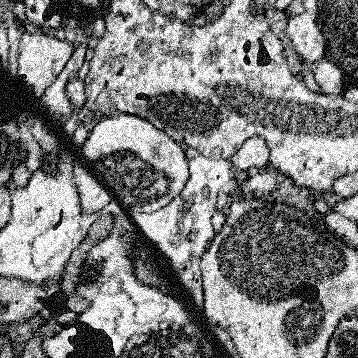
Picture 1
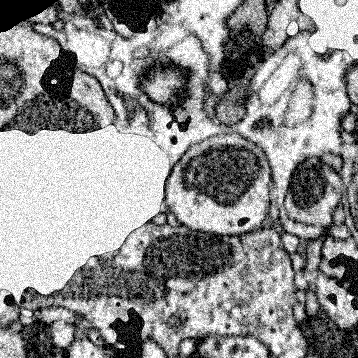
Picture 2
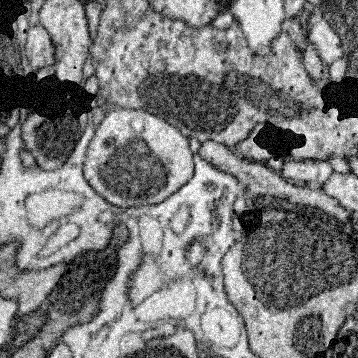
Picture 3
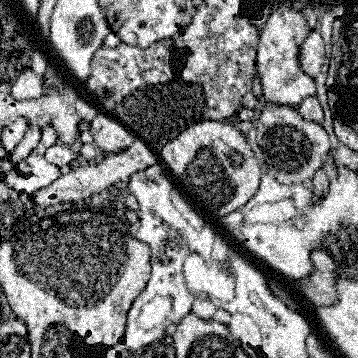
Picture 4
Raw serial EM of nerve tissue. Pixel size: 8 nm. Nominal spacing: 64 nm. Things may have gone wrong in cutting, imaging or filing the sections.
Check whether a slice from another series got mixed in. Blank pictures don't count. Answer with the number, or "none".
none

